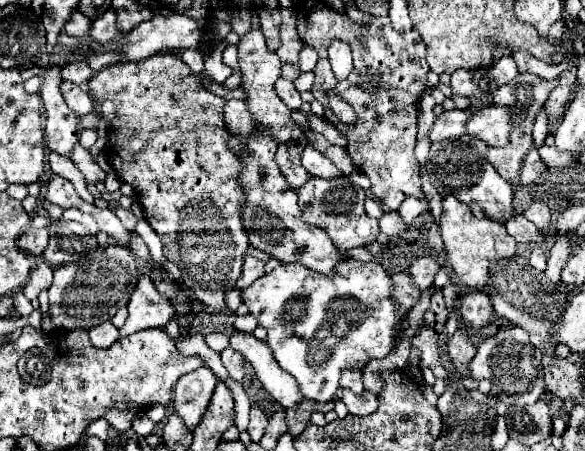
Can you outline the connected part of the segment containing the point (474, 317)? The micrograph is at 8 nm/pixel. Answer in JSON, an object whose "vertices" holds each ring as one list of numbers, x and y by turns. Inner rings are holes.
{"vertices":[[475,290,475,292,461,296,459,314,461,314,461,320,471,328,481,328,481,326,493,322,493,316,495,316,489,296,483,290]]}

